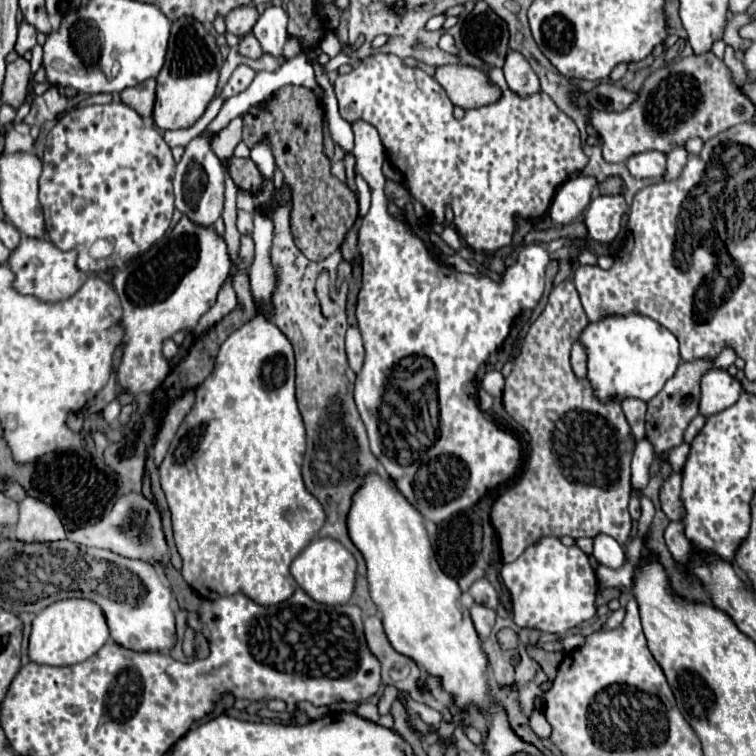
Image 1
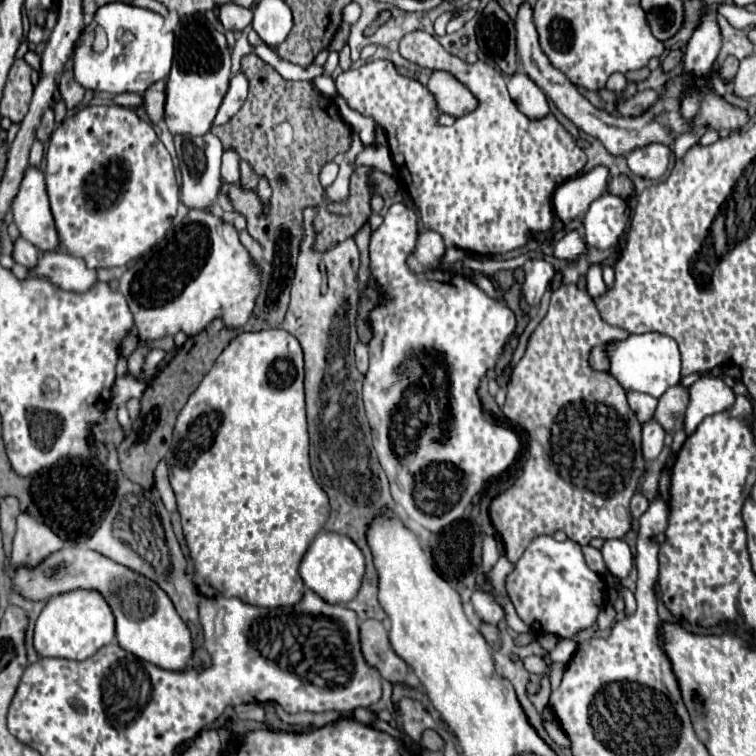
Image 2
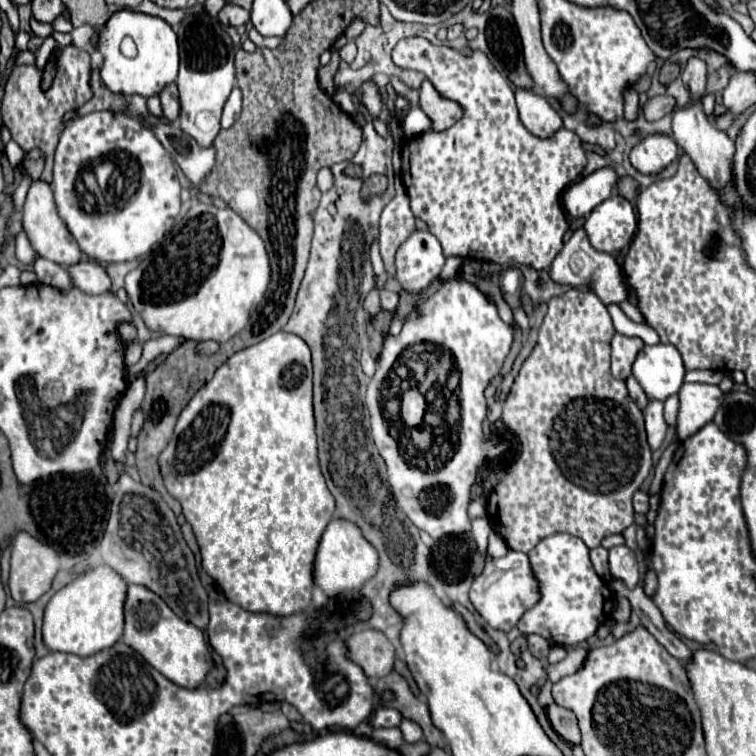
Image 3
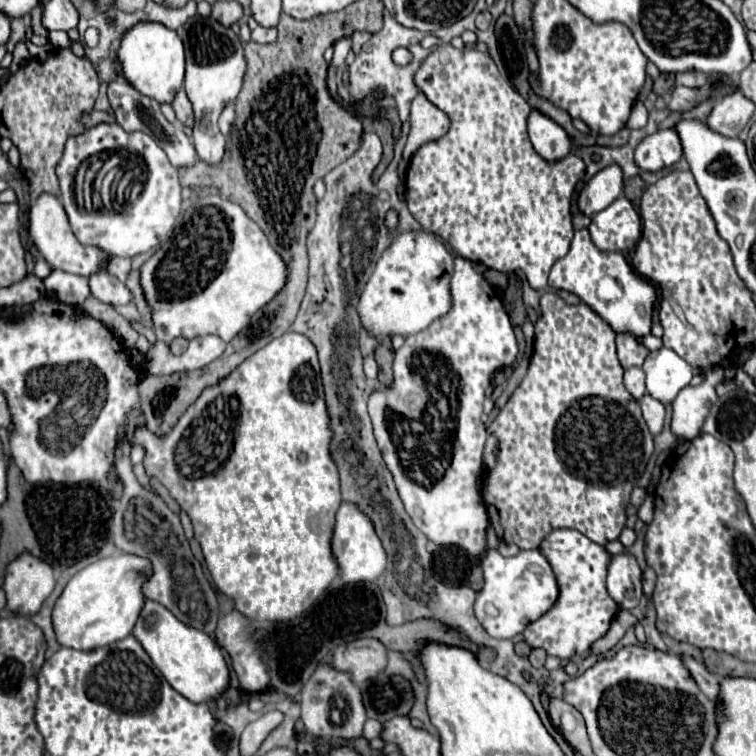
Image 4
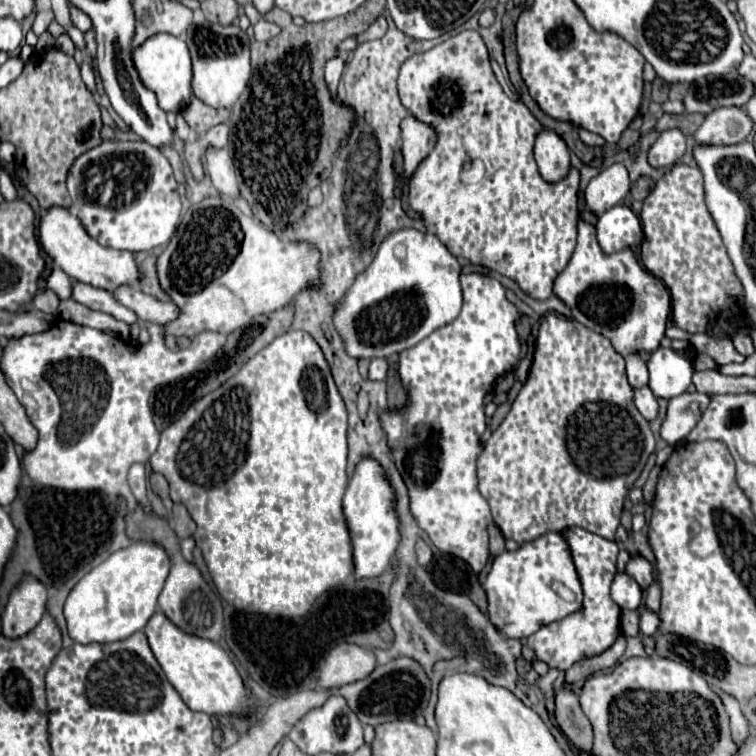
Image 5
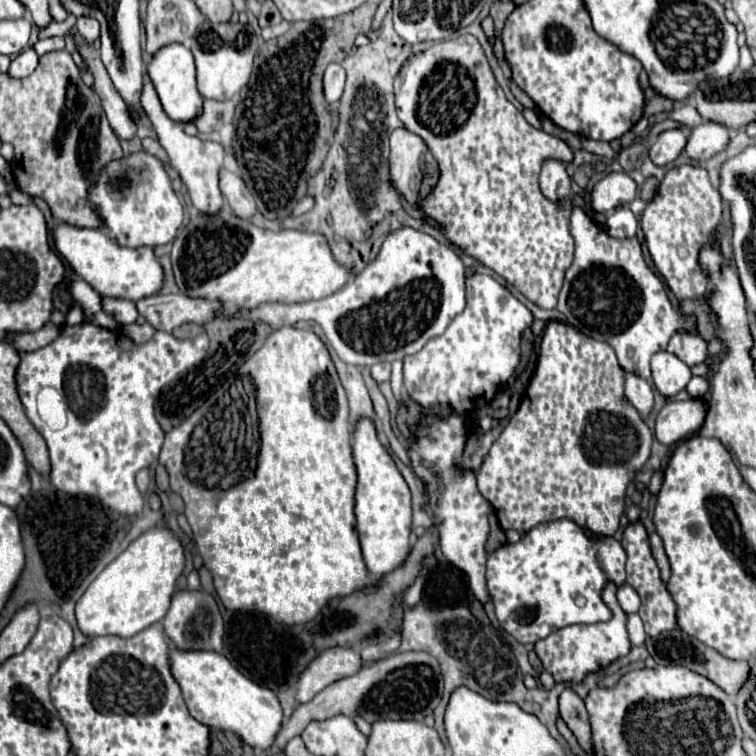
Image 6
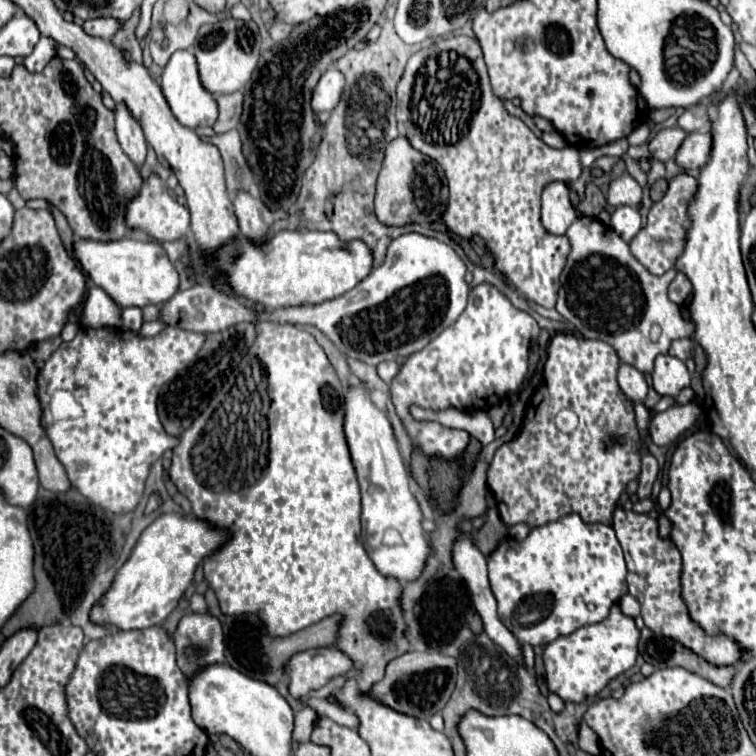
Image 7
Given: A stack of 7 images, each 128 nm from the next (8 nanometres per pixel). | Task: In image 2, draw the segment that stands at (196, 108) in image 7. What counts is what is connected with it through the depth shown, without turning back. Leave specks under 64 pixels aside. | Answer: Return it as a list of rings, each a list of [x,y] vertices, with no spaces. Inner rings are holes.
[[[110,2],[96,10],[92,24],[82,30],[72,60],[74,80],[86,90],[122,94],[122,92],[144,92],[154,82],[164,80],[170,72],[174,58],[174,34],[164,30],[164,18],[152,10],[138,8],[126,2]],[[94,26],[102,26],[108,36],[108,46],[104,52],[94,52]]]

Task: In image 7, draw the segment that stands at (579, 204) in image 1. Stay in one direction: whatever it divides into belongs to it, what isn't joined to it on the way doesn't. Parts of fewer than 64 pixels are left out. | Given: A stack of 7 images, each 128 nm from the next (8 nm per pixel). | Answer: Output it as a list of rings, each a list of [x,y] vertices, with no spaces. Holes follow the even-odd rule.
[[[628,172],[610,182],[610,188],[606,194],[606,202],[610,206],[620,206],[620,204],[638,206],[640,200],[642,200],[642,188]]]

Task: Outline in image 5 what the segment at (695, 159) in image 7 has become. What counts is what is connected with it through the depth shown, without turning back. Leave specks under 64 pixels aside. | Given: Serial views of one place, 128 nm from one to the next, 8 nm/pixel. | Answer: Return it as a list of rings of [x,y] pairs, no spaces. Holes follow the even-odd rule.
[[[724,106],[706,114],[694,140],[696,144],[738,144],[746,140],[752,128],[754,122],[742,106]]]

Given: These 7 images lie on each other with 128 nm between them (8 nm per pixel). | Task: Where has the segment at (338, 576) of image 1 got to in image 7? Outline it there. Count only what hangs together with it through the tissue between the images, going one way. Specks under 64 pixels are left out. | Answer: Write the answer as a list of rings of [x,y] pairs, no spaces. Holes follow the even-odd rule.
[[[364,384],[352,386],[346,394],[344,432],[362,490],[362,544],[380,574],[396,578],[398,582],[412,582],[424,570],[430,554],[428,536],[420,526],[422,512],[410,492],[410,476],[390,420],[384,410],[378,410],[370,402]]]

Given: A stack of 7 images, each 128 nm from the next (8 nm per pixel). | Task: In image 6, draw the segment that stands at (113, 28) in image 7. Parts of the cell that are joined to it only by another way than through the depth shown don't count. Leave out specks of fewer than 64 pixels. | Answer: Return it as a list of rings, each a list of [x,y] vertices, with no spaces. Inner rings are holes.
[[[80,16],[78,22],[76,22],[76,28],[78,32],[88,40],[88,42],[94,42],[98,40],[98,22],[90,16]]]

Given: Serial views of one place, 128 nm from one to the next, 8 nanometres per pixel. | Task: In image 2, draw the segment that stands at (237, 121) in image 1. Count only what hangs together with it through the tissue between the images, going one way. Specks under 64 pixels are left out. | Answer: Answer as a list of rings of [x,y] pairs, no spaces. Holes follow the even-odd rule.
[[[226,148],[222,154],[222,178],[226,184],[236,184],[238,182],[238,162],[240,156],[236,154],[236,150]]]

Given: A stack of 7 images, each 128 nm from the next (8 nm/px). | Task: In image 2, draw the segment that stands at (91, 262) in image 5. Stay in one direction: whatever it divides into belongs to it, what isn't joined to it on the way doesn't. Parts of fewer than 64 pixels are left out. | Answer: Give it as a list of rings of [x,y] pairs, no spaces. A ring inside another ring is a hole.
[[[26,168],[16,200],[12,200],[10,204],[10,210],[20,230],[20,236],[32,242],[40,252],[52,252],[60,248],[58,232],[48,204],[44,174],[40,168]]]

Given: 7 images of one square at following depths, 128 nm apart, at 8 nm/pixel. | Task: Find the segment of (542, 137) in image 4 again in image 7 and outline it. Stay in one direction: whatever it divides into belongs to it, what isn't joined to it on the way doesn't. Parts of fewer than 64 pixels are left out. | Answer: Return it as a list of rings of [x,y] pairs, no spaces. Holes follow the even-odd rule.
[[[550,182],[542,190],[542,224],[552,234],[564,234],[578,218],[568,196],[566,182]]]

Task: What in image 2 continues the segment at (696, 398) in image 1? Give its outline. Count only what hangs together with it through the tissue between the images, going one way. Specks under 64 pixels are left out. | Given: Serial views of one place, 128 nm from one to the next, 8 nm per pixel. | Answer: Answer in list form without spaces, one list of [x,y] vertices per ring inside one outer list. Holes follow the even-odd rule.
[[[676,384],[668,388],[664,396],[658,398],[654,418],[666,432],[674,432],[676,426],[682,426],[686,408],[688,408],[688,388],[682,384]]]

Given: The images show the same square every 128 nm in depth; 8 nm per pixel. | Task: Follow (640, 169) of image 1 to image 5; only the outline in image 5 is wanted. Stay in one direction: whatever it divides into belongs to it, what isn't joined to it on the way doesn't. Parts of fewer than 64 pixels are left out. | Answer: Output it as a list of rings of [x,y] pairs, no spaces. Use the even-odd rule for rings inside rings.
[[[664,130],[648,150],[648,164],[652,168],[670,168],[686,152],[686,136],[680,130]]]

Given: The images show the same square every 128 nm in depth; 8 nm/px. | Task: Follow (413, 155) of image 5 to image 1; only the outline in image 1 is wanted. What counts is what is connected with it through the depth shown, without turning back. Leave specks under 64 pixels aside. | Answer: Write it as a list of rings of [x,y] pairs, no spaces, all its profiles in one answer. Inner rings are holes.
[[[462,64],[438,66],[434,78],[446,90],[452,104],[464,110],[492,104],[502,96],[500,88],[488,80],[488,74],[482,68]]]

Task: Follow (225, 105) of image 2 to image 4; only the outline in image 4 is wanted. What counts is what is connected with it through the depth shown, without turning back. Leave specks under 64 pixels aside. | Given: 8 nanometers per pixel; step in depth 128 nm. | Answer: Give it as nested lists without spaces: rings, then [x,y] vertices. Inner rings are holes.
[[[228,104],[228,106],[224,108],[224,112],[220,114],[220,130],[222,130],[222,134],[226,134],[226,136],[228,136],[228,132],[230,132],[232,124],[234,124],[234,118],[236,118],[234,104]]]

